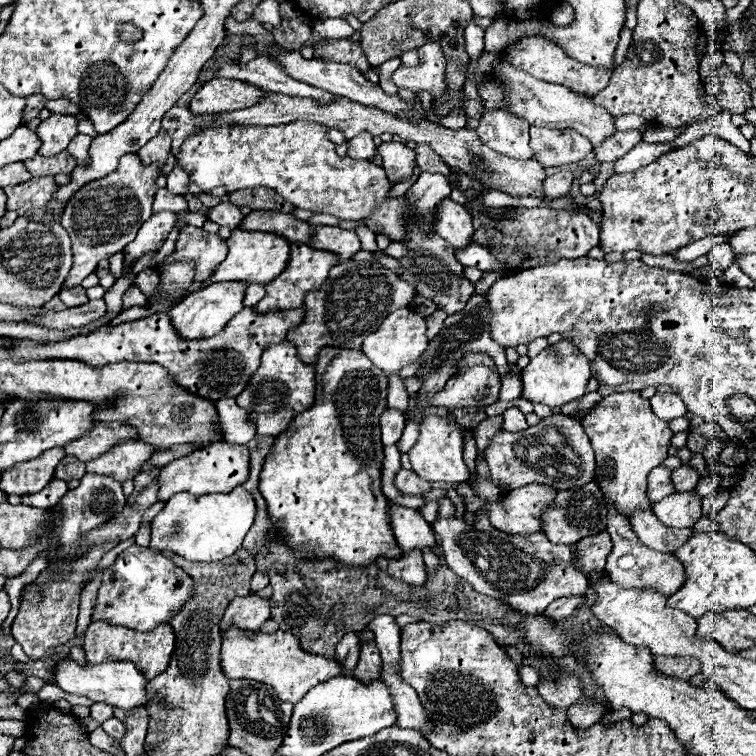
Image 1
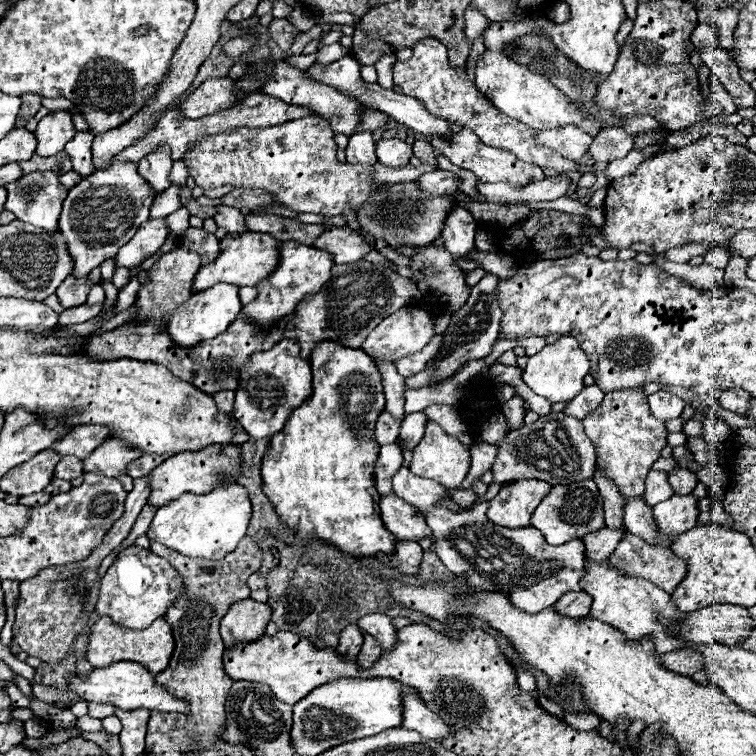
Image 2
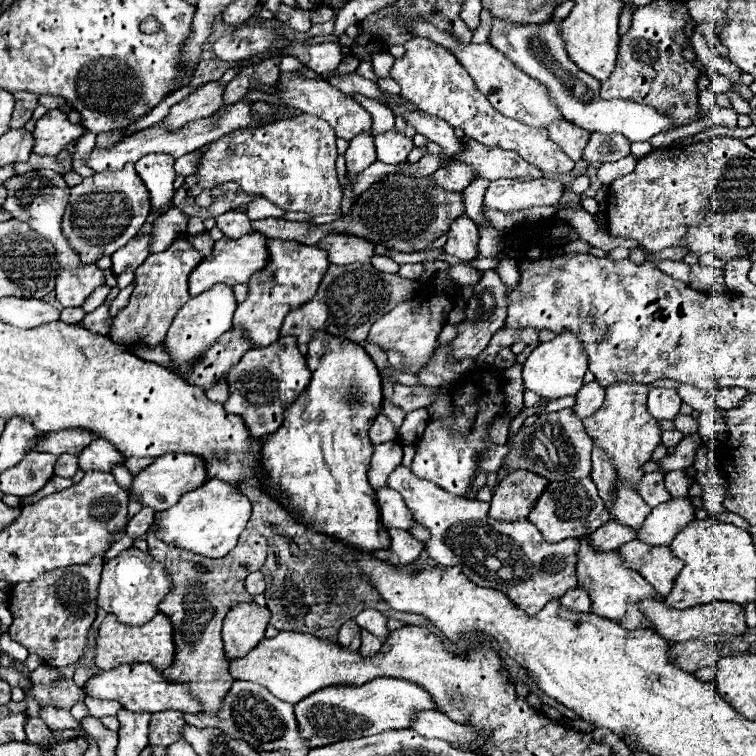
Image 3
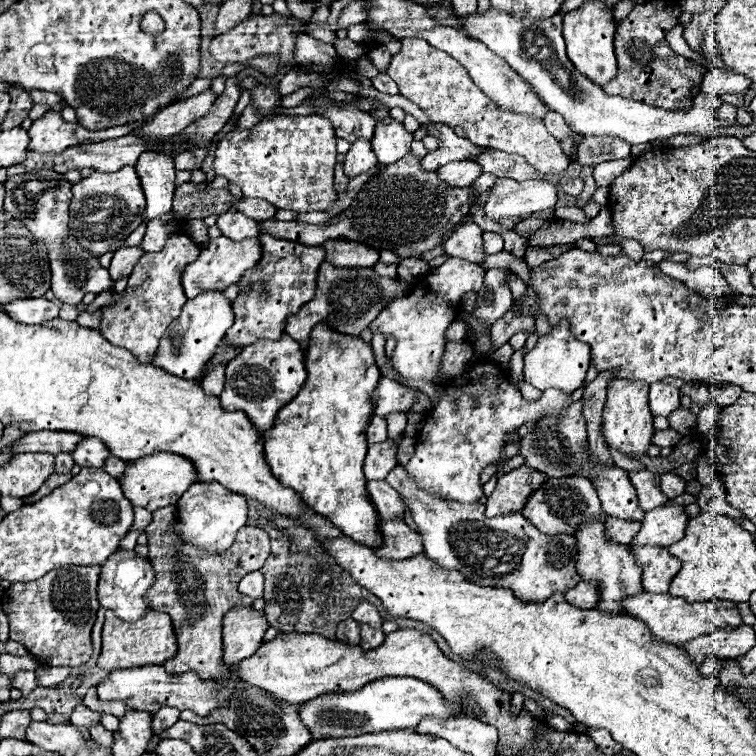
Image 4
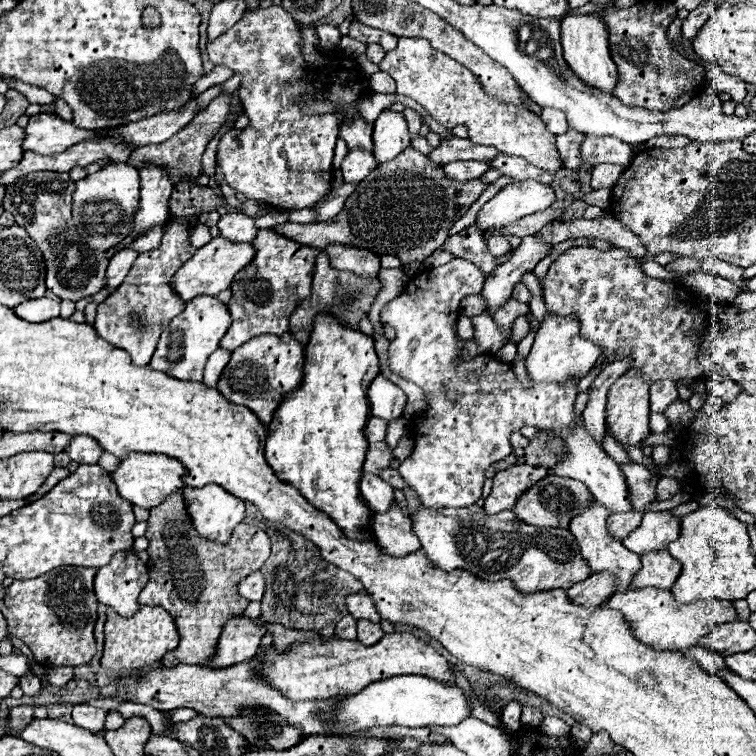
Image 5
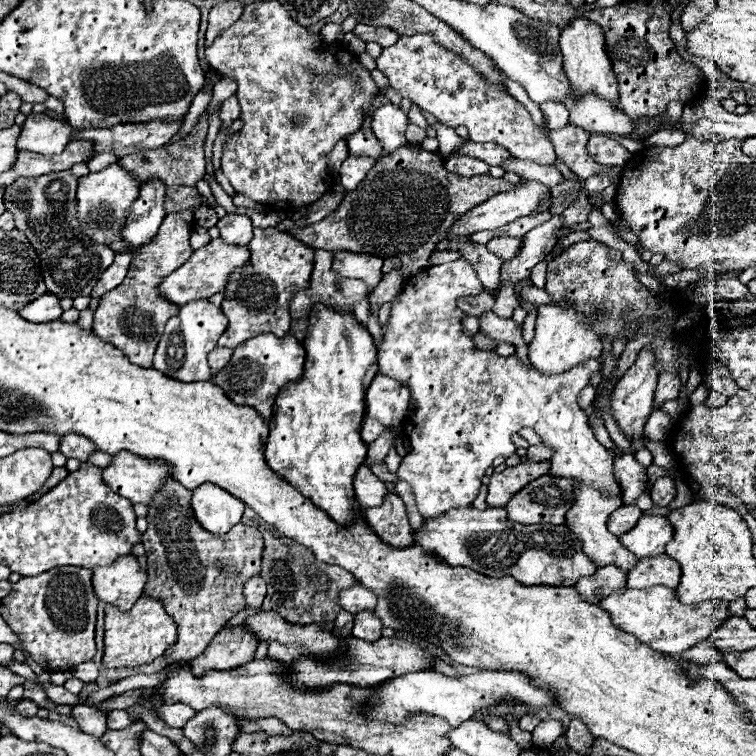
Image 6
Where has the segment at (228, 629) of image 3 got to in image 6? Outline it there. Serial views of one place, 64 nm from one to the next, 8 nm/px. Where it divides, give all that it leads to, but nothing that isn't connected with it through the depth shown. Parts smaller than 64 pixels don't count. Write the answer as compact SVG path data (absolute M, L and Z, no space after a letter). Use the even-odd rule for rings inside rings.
M224 628L214 636L214 642L206 648L206 652L190 662L190 666L196 676L202 676L206 670L232 670L250 662L254 658L256 646L258 638L248 628Z

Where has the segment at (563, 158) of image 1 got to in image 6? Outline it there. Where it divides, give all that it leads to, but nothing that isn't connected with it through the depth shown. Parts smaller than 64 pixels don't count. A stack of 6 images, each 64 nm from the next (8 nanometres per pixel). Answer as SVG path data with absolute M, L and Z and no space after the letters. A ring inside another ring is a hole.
M546 102L546 104L540 104L542 108L542 116L544 116L544 122L550 130L560 130L568 124L568 112L562 104L556 104L556 102Z

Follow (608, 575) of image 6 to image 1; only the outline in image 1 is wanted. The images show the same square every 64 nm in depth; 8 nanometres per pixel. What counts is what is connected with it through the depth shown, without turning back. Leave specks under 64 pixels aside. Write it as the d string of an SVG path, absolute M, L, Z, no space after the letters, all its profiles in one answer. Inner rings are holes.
M572 596L572 598L558 598L554 600L546 610L544 610L544 616L548 616L550 620L562 620L566 616L572 616L572 612L584 604L584 598L582 596Z

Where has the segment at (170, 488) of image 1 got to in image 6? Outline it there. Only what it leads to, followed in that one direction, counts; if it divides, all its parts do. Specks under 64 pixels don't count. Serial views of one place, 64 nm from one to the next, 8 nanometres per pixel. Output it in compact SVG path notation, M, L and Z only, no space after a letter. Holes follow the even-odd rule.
M120 452L104 470L104 482L132 504L148 506L152 496L172 478L170 468L164 460L146 460L132 452Z

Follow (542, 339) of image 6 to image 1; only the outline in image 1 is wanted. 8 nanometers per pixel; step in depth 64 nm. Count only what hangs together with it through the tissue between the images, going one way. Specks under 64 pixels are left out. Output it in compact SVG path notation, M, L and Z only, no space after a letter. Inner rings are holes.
M568 340L556 342L530 360L526 368L522 368L522 398L530 402L548 404L550 408L560 408L568 402L578 400L586 392L586 384L590 380L590 362L586 356Z

